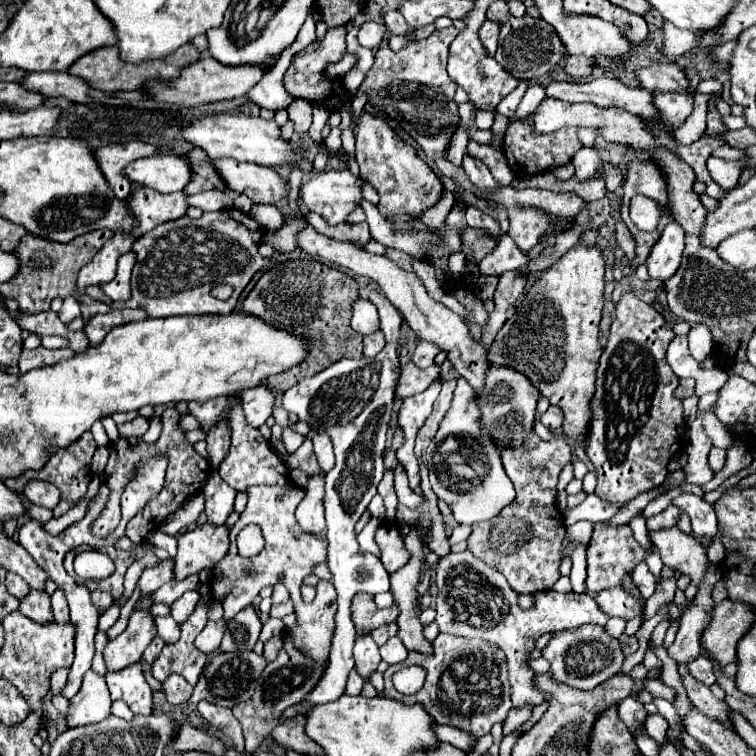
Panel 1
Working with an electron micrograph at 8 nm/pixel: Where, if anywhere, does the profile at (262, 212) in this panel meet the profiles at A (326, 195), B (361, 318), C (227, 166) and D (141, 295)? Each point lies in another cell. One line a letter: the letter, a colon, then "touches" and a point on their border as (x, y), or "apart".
A: apart
B: apart
C: touches (263, 203)
D: touches (257, 223)

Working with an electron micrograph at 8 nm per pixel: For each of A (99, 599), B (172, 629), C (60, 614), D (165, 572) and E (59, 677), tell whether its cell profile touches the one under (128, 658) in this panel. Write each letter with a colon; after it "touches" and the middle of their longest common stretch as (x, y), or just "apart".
A: apart
B: touches (155, 626)
C: apart
D: touches (141, 611)
E: apart

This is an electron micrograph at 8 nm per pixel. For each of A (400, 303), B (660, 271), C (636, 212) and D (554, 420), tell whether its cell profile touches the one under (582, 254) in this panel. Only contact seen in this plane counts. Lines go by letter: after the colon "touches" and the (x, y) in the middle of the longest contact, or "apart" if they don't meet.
A: touches (488, 358)
B: apart
C: apart
D: touches (562, 412)

